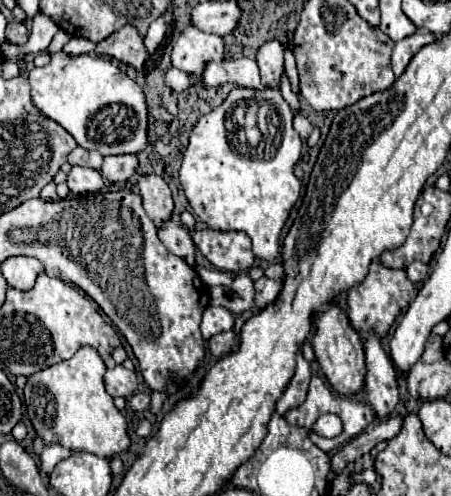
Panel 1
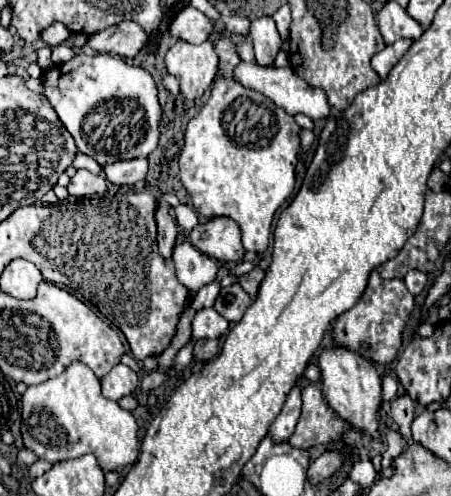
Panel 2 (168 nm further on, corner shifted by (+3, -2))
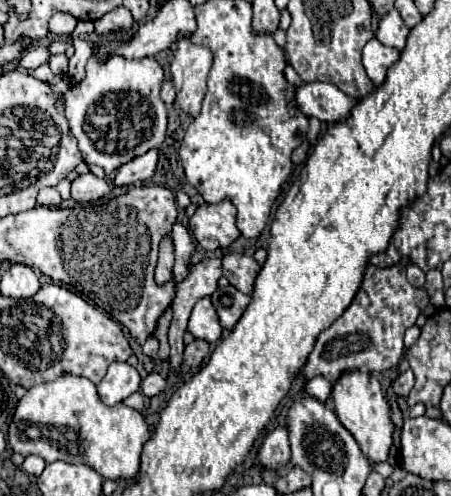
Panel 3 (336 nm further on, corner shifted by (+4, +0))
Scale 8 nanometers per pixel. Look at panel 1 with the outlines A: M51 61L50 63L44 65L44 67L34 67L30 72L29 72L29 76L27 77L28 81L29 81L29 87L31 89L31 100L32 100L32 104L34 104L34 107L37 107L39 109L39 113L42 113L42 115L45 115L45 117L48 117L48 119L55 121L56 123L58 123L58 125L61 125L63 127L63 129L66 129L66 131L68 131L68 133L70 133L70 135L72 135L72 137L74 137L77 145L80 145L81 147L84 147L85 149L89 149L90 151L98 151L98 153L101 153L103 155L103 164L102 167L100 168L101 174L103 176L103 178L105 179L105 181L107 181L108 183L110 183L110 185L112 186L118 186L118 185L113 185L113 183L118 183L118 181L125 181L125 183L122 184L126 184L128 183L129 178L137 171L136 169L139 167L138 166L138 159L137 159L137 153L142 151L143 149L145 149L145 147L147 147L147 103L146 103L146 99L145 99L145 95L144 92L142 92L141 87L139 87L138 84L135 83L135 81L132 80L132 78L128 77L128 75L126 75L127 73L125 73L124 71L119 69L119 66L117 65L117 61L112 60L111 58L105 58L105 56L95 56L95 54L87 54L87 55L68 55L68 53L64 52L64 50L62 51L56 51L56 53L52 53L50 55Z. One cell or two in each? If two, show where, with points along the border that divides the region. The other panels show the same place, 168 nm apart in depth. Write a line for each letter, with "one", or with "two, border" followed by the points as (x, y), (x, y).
A: two, border (136, 154), (120, 153), (103, 156)

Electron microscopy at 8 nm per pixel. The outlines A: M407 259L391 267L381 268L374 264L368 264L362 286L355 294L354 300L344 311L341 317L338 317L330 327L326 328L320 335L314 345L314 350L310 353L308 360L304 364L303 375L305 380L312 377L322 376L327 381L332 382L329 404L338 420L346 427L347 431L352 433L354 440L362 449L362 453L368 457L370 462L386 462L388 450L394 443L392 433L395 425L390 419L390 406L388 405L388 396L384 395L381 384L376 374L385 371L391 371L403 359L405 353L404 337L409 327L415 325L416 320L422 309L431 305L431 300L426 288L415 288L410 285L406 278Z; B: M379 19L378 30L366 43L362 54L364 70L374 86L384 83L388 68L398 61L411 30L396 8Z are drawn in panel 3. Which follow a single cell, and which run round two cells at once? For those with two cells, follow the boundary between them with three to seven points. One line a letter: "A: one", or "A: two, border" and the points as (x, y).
A: two, border (376, 373), (354, 369), (343, 372), (332, 382)
B: two, border (375, 35), (384, 44), (393, 46), (400, 51)

